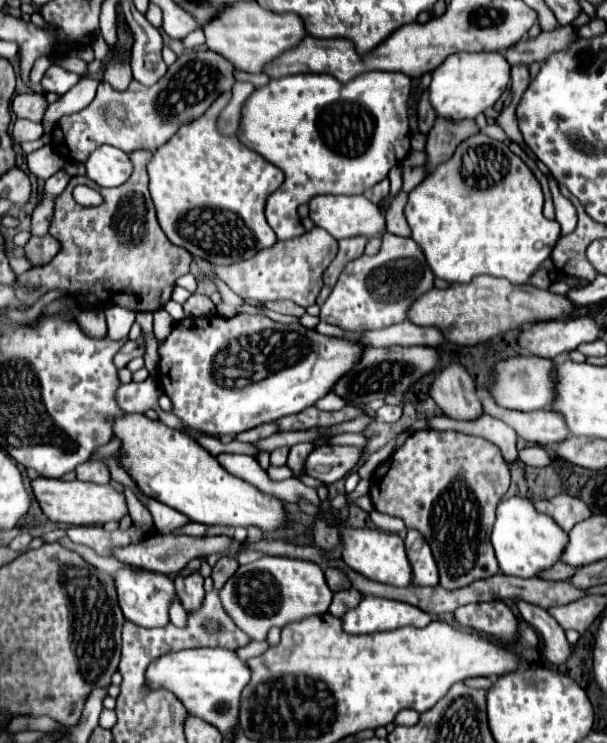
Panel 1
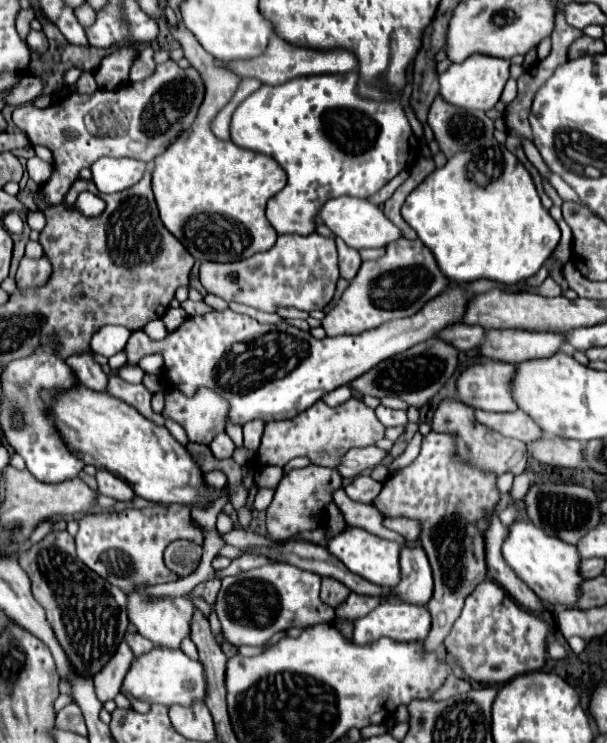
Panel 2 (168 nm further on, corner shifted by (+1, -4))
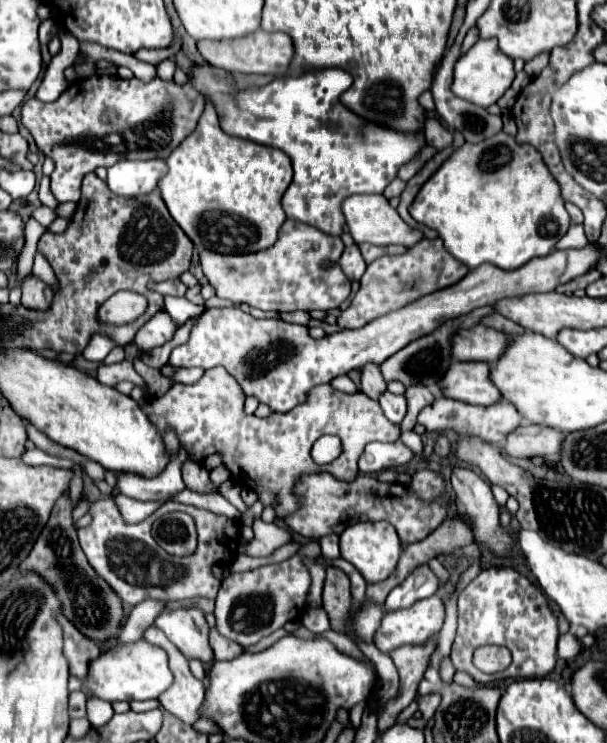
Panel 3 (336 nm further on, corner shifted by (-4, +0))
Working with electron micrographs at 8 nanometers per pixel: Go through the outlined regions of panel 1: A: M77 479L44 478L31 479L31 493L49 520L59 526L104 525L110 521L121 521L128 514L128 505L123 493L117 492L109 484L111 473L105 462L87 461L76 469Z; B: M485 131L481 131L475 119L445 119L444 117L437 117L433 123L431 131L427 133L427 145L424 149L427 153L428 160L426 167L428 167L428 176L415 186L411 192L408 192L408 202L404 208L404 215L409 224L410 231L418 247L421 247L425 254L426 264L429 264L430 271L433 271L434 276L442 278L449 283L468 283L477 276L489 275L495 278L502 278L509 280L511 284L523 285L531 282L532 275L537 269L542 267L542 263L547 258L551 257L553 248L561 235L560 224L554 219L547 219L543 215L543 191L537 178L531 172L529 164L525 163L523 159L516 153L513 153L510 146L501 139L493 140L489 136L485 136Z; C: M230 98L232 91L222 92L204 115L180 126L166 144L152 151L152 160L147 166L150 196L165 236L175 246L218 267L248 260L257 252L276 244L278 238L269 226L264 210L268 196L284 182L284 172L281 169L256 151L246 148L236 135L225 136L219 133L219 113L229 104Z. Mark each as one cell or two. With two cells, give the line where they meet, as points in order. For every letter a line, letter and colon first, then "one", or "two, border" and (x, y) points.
A: two, border (77, 479), (93, 482), (109, 485)
B: two, border (481, 131), (465, 139), (455, 149), (449, 159), (439, 163), (429, 172)
C: one

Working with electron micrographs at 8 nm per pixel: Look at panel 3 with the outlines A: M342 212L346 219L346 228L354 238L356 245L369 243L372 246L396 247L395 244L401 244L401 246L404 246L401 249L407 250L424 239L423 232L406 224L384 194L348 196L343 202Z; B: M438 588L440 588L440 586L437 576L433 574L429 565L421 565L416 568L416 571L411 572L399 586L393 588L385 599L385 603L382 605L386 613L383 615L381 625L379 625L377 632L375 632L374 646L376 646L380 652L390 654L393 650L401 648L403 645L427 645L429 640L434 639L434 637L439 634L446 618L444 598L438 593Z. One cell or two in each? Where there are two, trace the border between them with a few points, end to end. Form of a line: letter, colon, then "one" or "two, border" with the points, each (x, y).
A: one
B: two, border (437, 593), (435, 592), (427, 597), (417, 599), (407, 607), (401, 607), (386, 613)

